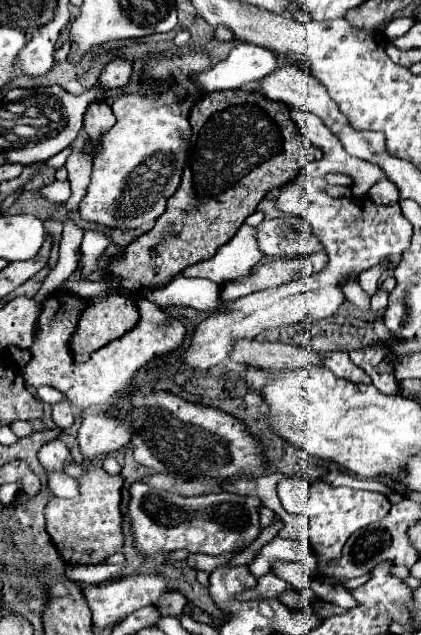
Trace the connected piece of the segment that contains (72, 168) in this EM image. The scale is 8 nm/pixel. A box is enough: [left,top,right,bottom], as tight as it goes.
[64,145,92,215]

